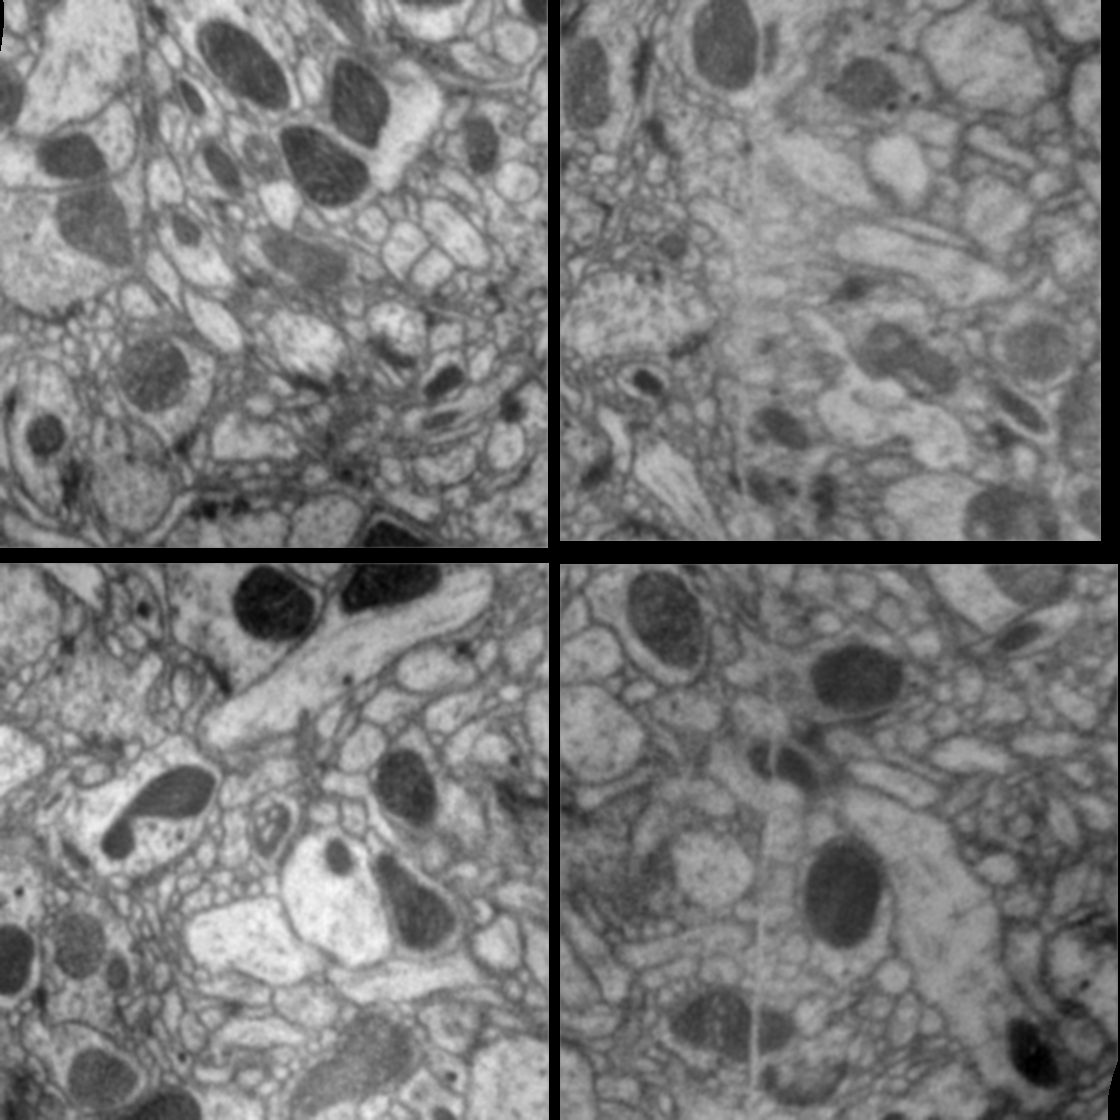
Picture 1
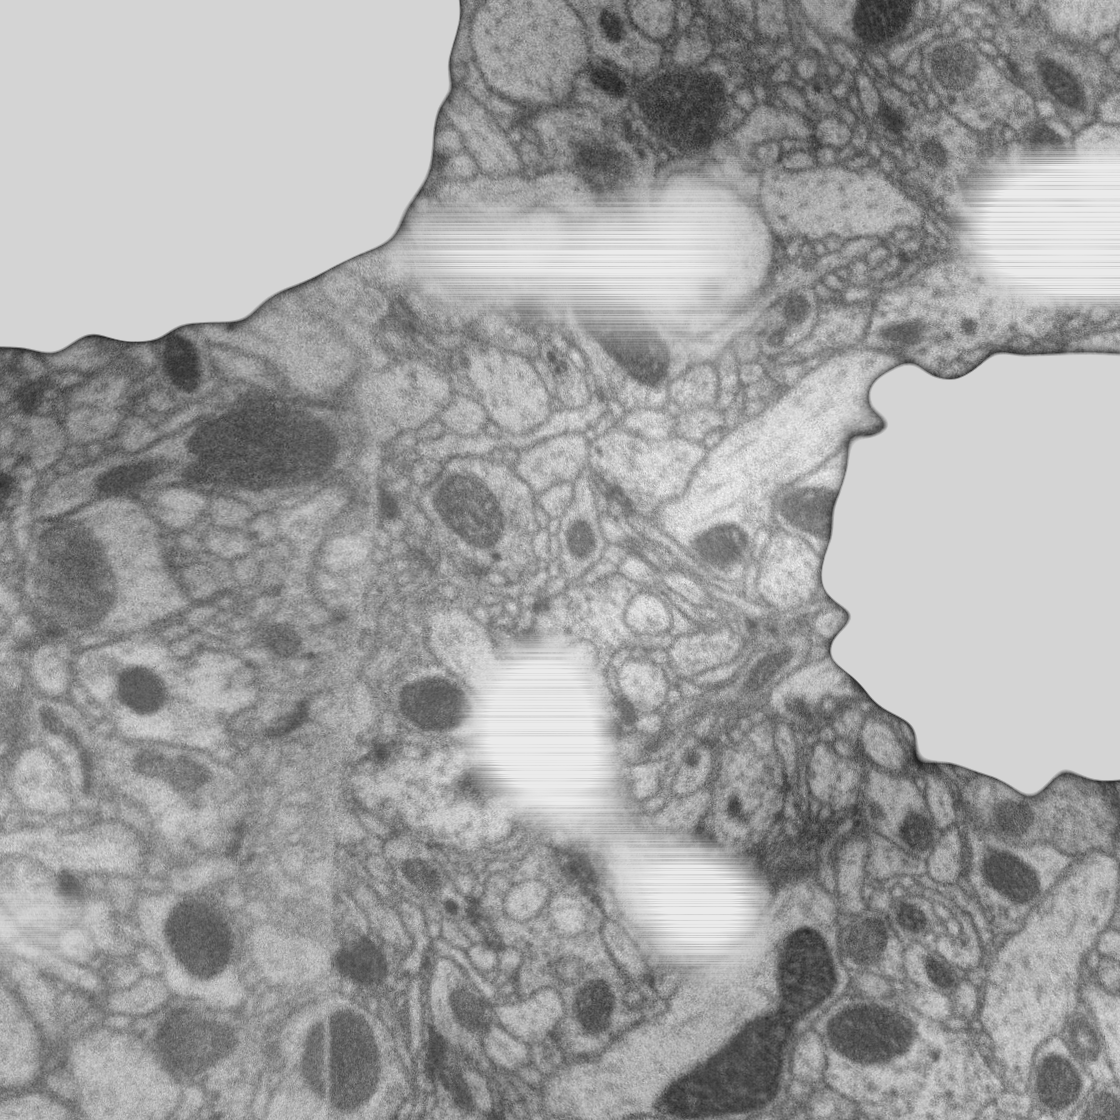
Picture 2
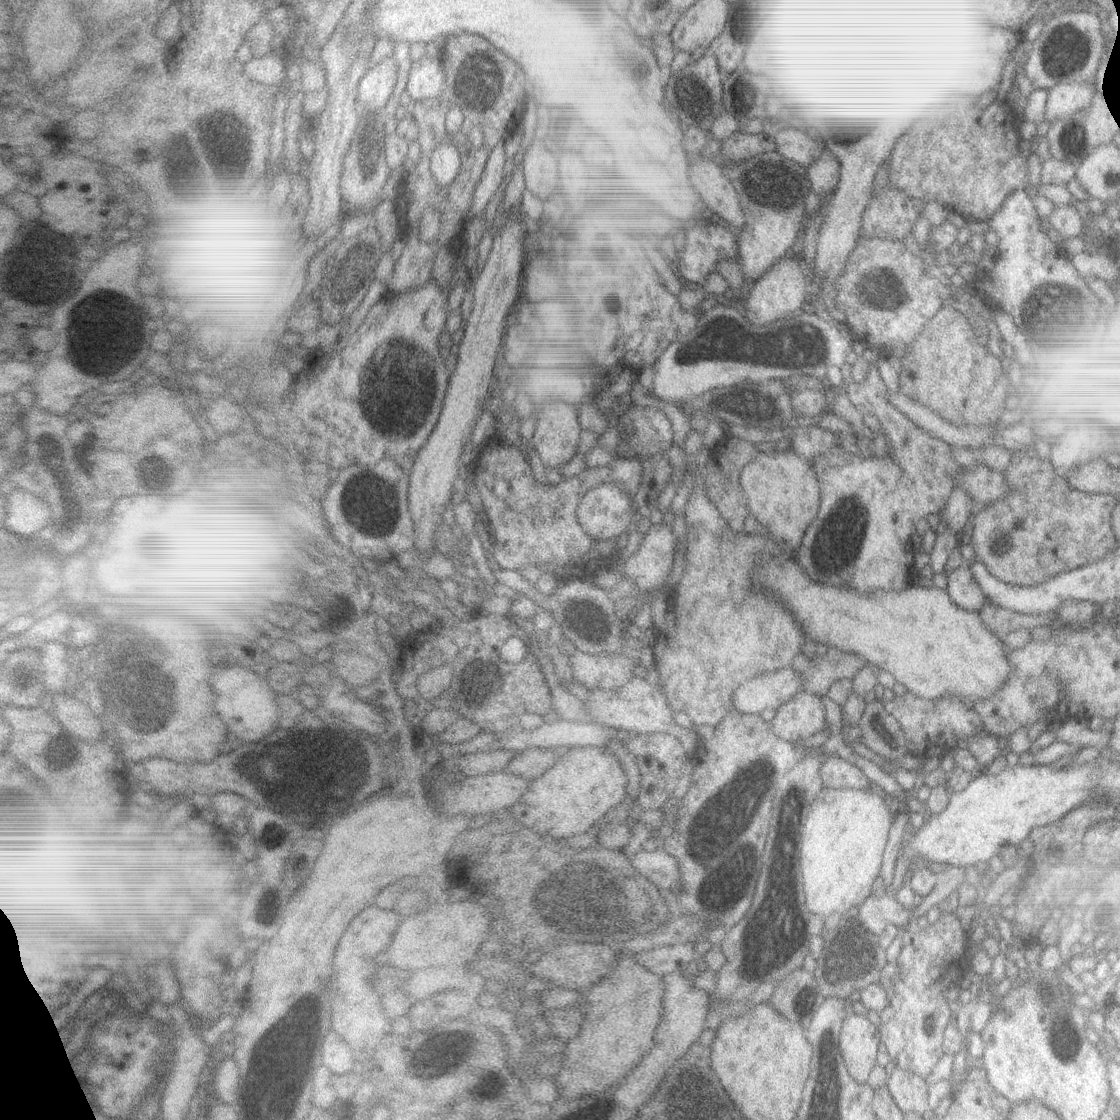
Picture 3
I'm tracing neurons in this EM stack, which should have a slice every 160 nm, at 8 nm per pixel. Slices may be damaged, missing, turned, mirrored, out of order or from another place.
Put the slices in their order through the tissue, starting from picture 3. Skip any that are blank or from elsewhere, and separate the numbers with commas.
3, 2, 1

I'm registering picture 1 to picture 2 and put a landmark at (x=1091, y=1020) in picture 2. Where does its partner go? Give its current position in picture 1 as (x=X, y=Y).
(x=49, y=4)

